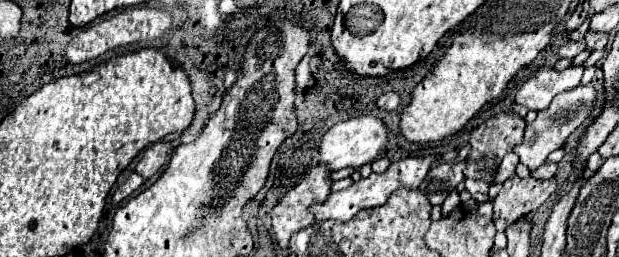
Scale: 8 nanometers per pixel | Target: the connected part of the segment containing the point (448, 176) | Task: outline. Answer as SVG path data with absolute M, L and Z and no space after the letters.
M465 161L463 163L439 163L429 169L419 189L429 199L431 205L441 205L447 199L447 195L465 179L463 167L465 167Z

